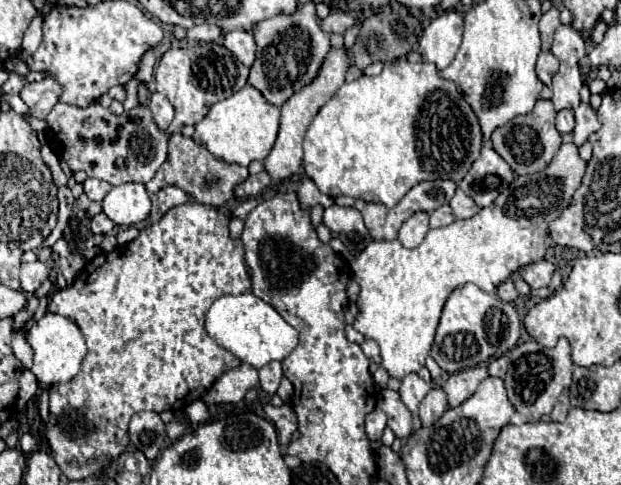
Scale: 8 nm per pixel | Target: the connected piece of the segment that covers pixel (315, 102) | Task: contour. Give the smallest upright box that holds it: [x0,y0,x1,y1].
[265,47,351,183]

